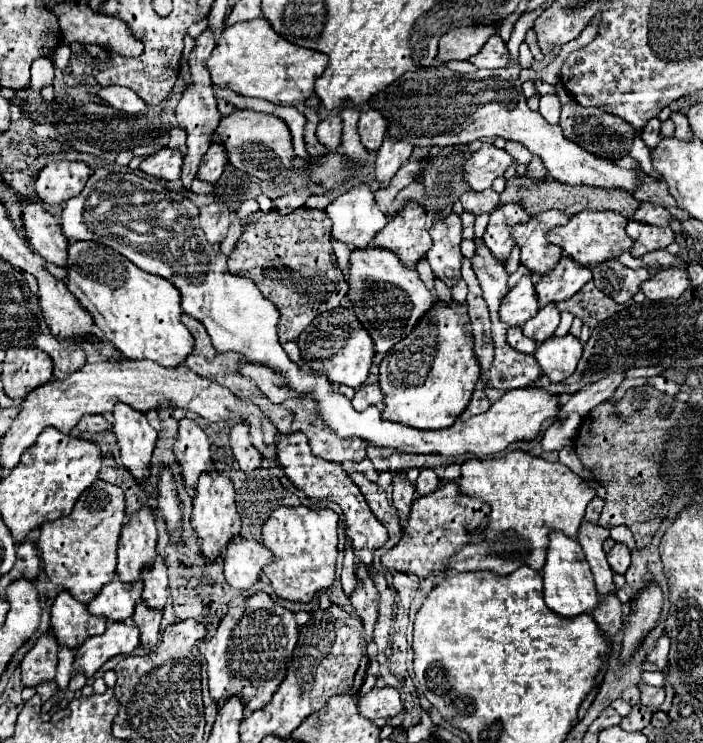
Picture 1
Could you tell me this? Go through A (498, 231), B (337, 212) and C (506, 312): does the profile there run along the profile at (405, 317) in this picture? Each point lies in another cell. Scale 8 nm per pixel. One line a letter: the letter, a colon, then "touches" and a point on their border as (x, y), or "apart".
A: apart
B: touches (361, 249)
C: apart

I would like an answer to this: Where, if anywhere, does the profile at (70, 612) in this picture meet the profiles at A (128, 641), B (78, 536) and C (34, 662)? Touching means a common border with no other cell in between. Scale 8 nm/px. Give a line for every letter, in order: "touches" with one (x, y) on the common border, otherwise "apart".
A: touches (92, 635)
B: touches (75, 598)
C: touches (55, 638)

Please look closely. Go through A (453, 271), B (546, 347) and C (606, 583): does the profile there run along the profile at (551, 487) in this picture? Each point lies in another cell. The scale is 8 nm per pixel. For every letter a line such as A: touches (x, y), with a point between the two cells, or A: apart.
A: apart
B: apart
C: touches (579, 528)

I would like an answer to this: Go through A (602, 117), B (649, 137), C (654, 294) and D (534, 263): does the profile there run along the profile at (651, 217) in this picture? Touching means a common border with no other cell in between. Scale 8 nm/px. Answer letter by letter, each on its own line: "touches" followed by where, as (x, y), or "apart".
A: apart
B: apart
C: apart
D: apart

